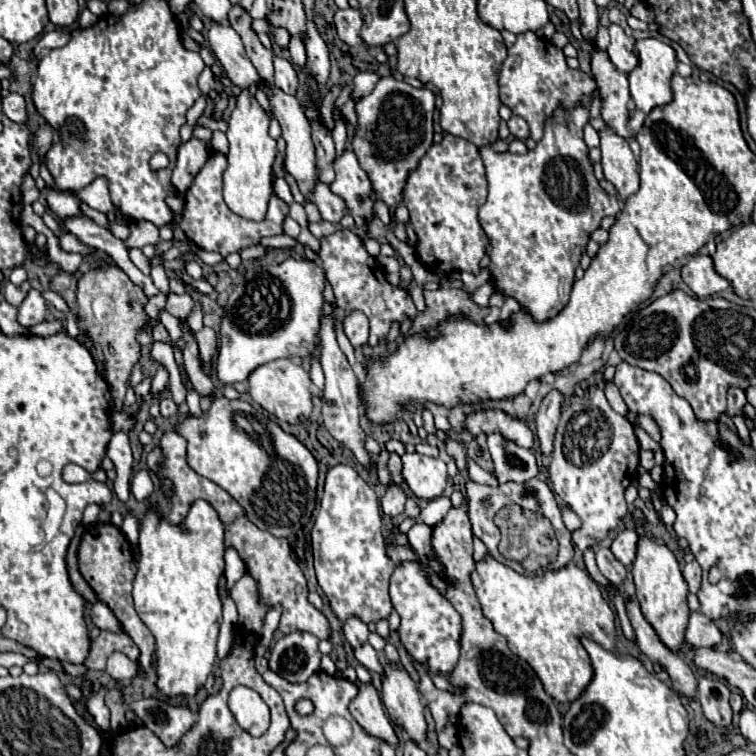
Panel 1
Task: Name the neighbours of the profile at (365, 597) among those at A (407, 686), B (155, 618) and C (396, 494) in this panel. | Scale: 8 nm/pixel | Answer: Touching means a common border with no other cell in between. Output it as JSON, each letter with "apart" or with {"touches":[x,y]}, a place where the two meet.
{"A":"apart","B":"apart","C":{"touches":[380,508]}}

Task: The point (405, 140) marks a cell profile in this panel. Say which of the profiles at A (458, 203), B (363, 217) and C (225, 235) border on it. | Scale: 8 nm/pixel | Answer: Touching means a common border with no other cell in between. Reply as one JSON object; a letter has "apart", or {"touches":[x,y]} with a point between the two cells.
{"A":{"touches":[414,170]},"B":{"touches":[366,173]},"C":"apart"}

